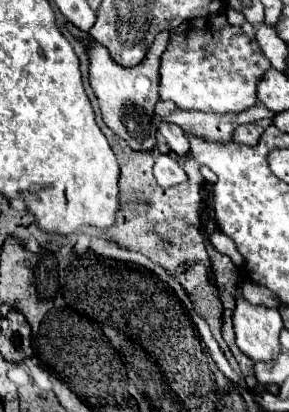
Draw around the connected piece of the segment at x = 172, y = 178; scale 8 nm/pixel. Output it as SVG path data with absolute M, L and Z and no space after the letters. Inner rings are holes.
M160 154L156 164L154 164L154 176L158 180L160 186L164 188L170 188L170 186L176 186L176 184L182 184L188 176L182 168L180 162L172 160L168 154Z

